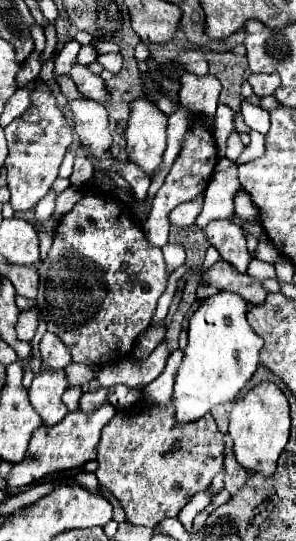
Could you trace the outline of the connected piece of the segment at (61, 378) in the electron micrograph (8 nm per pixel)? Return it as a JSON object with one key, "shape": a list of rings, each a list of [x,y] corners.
{"shape":[[[42,366],[36,378],[32,380],[28,398],[32,408],[46,426],[58,424],[68,414],[66,406],[60,400],[64,390],[66,390],[64,370],[48,370],[46,366]]]}

